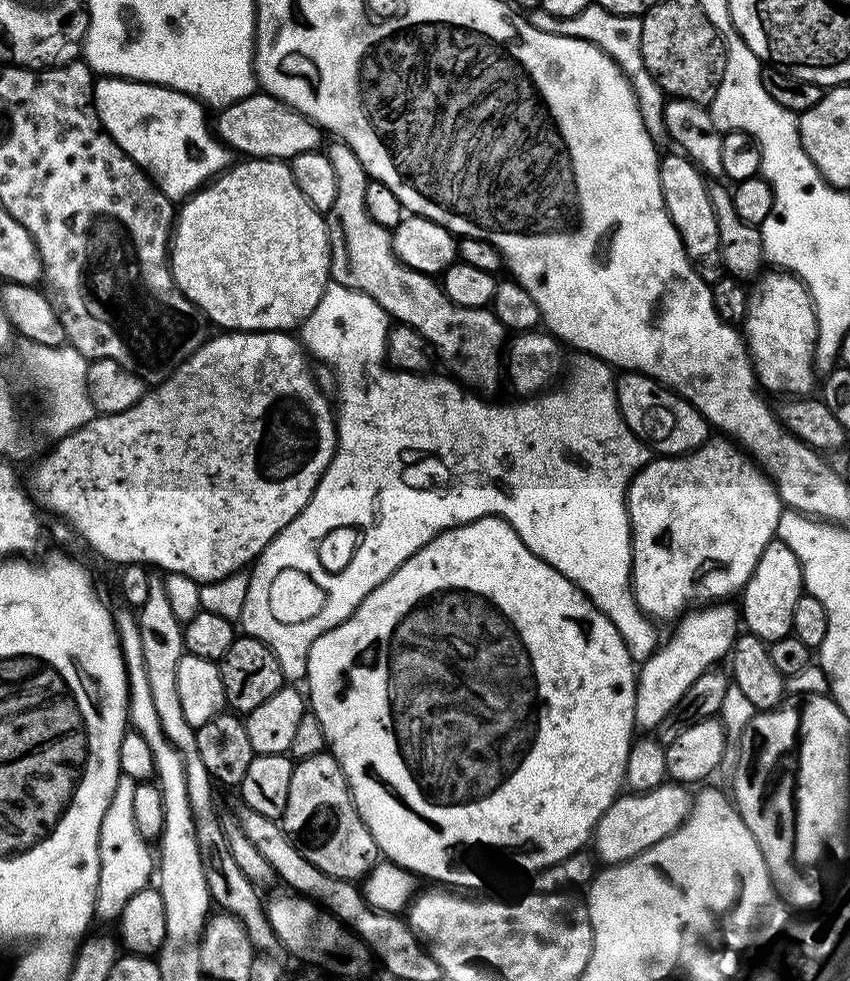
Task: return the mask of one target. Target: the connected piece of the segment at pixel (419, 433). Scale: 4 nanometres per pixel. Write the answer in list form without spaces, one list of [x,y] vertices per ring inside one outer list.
[[[329,283],[325,288],[322,302],[318,302],[318,306],[314,306],[314,314],[310,314],[310,318],[306,318],[300,325],[298,339],[301,345],[316,360],[325,360],[336,375],[336,395],[334,397],[336,452],[332,455],[330,466],[320,475],[320,481],[310,502],[298,514],[298,518],[294,518],[294,522],[287,524],[251,565],[250,571],[247,573],[248,589],[245,601],[242,602],[239,627],[244,627],[241,629],[247,635],[258,637],[276,655],[285,681],[303,681],[308,674],[308,651],[312,643],[322,634],[326,634],[326,630],[341,624],[370,590],[376,588],[392,574],[401,561],[407,559],[408,552],[400,548],[400,544],[419,546],[431,541],[437,532],[455,528],[457,524],[469,524],[470,521],[483,516],[502,516],[535,556],[541,556],[547,564],[554,566],[554,570],[561,572],[571,584],[582,589],[590,598],[590,602],[594,602],[594,606],[598,606],[602,610],[602,614],[606,614],[606,618],[610,618],[610,622],[614,622],[614,626],[626,642],[628,651],[632,654],[633,661],[647,660],[656,651],[658,639],[656,640],[655,626],[648,621],[651,619],[640,607],[636,594],[632,591],[632,524],[628,520],[628,486],[637,472],[648,463],[650,448],[641,437],[628,428],[628,423],[624,421],[616,397],[617,377],[612,376],[613,365],[607,360],[591,354],[577,355],[577,360],[572,364],[572,373],[569,374],[568,381],[561,388],[553,387],[551,390],[541,391],[531,398],[521,399],[524,400],[521,404],[508,404],[505,408],[491,408],[486,401],[479,400],[479,398],[484,398],[476,394],[469,394],[455,379],[449,378],[447,375],[444,375],[445,377],[424,376],[428,374],[421,374],[416,370],[393,370],[386,363],[389,335],[390,317],[382,306],[378,306],[378,302],[374,302],[374,298],[361,292],[351,292],[346,286],[334,283]]]

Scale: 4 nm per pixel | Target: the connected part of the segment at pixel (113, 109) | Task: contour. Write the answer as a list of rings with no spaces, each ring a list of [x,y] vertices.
[[[119,78],[97,79],[92,96],[104,131],[148,173],[160,193],[173,202],[187,200],[221,172],[227,172],[233,163],[233,153],[214,135],[210,116],[208,120],[205,105],[197,97],[160,84]]]

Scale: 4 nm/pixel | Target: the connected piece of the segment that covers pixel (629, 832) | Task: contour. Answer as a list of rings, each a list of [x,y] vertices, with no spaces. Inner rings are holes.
[[[663,782],[656,788],[650,789],[649,792],[632,792],[631,794],[617,796],[616,801],[605,810],[602,818],[596,824],[594,833],[594,844],[596,840],[595,859],[604,866],[625,864],[627,860],[633,860],[637,854],[645,852],[647,848],[657,844],[666,834],[681,824],[688,815],[688,809],[691,807],[691,797],[687,790],[689,789],[683,783]]]

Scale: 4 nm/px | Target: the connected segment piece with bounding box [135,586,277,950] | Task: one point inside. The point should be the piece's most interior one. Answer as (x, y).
(160, 635)

